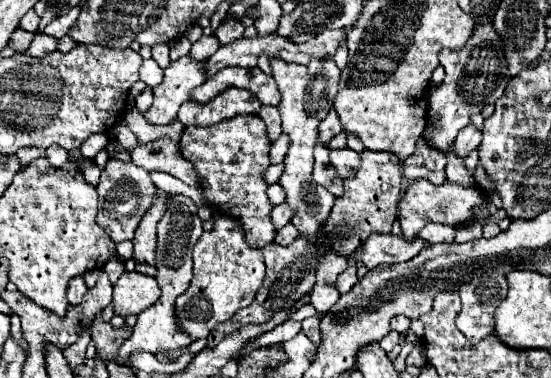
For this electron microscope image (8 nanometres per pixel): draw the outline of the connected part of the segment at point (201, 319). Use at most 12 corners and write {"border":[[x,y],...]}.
{"border":[[214,216],[194,246],[192,284],[176,302],[194,340],[250,306],[262,250]]}

